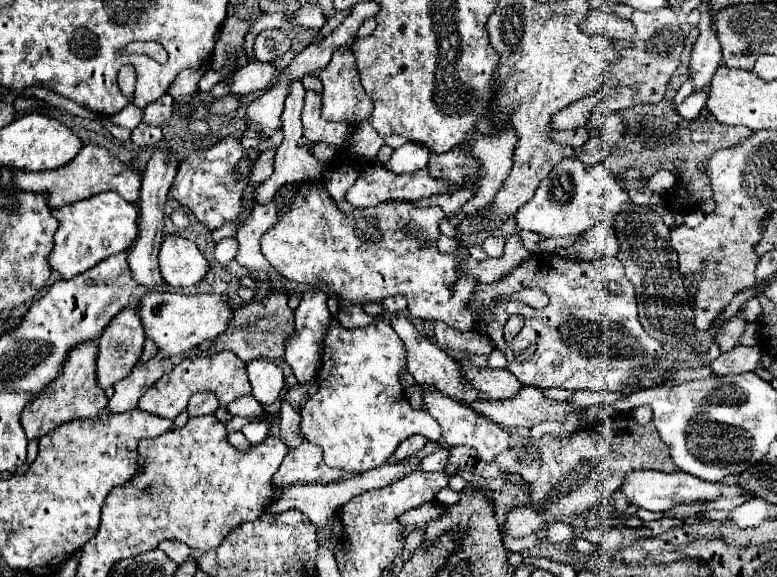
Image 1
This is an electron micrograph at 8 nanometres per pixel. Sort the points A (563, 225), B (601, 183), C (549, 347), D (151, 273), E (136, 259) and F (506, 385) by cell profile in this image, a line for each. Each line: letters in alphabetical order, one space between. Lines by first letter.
A B
C
D E
F

